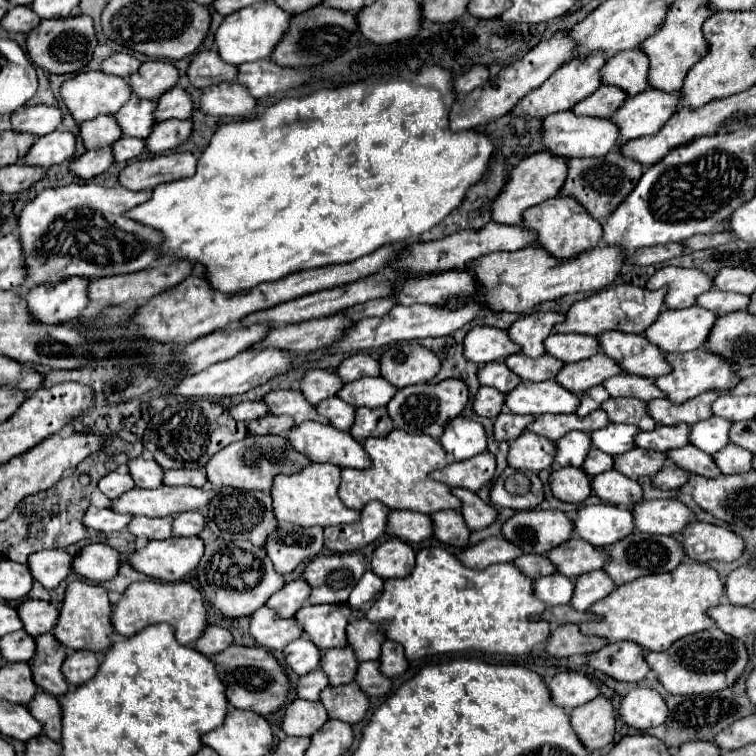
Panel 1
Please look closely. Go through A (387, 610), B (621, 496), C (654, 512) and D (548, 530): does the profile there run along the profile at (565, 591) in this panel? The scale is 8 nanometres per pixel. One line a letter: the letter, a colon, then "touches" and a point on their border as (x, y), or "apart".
A: touches (538, 596)
B: apart
C: apart
D: apart

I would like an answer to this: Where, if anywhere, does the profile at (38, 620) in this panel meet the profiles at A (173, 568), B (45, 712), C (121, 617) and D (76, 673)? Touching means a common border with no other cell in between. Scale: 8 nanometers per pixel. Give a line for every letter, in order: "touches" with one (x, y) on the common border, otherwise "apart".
A: apart
B: apart
C: apart
D: apart

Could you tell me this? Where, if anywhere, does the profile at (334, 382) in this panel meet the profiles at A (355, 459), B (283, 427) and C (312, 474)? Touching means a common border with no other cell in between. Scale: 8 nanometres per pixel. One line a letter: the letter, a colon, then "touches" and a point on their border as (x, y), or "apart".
A: apart
B: apart
C: apart

